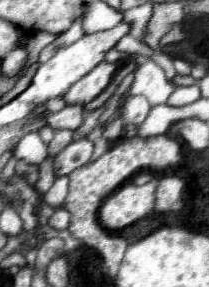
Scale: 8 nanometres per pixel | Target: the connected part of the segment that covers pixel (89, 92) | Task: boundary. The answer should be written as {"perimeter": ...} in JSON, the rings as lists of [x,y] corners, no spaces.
{"perimeter":[[[114,62],[114,64],[104,64],[106,68],[96,68],[94,72],[90,72],[88,76],[84,76],[82,80],[78,80],[66,94],[64,94],[64,100],[66,104],[78,104],[78,106],[84,106],[88,102],[92,102],[110,82],[112,82],[112,76],[116,74],[116,70],[120,68],[122,62]]]}

